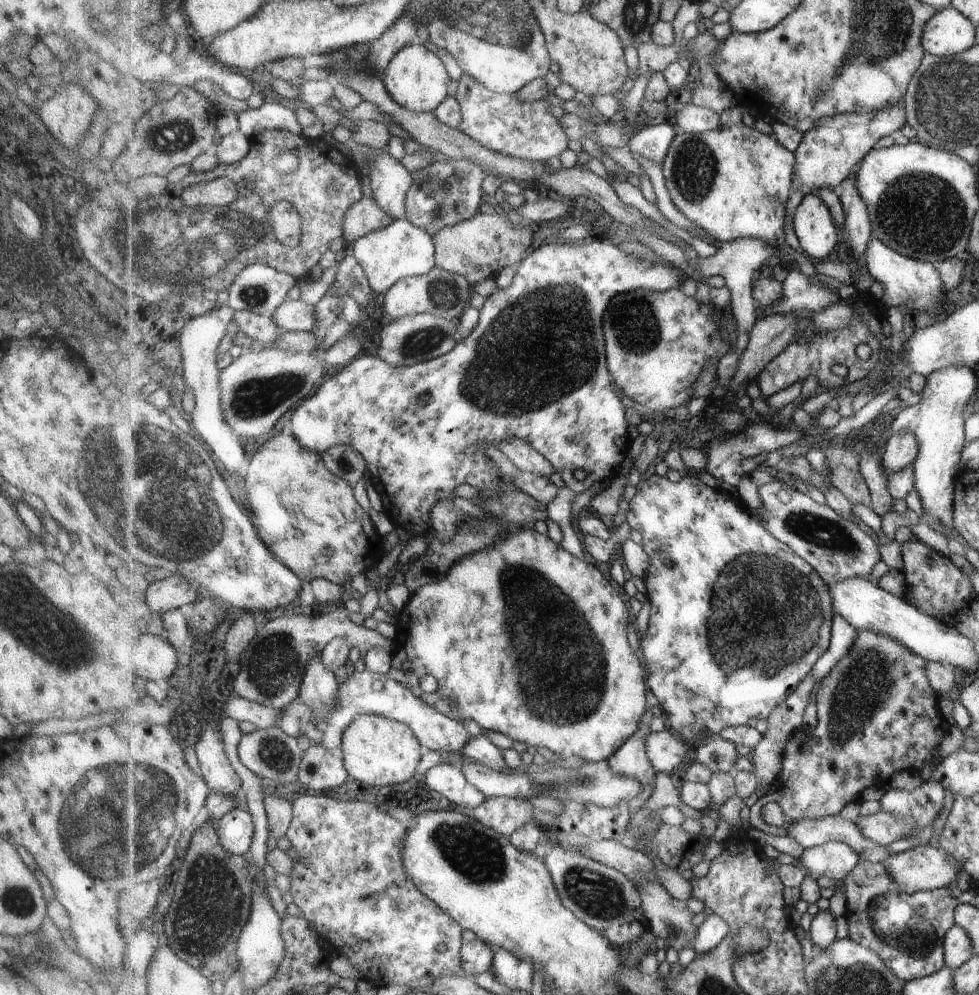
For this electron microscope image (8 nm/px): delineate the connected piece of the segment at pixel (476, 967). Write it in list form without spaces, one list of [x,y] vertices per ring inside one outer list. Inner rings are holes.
[[[476,938],[463,943],[461,959],[464,972],[469,978],[473,979],[483,972],[491,973],[495,961],[494,947]]]

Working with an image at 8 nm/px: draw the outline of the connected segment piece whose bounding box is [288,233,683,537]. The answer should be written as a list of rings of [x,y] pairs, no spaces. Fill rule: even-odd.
[[[592,233],[582,240],[570,241],[568,244],[547,244],[538,246],[534,251],[523,260],[514,274],[514,279],[509,287],[503,291],[497,291],[486,298],[481,312],[480,322],[474,329],[474,332],[457,343],[454,350],[437,359],[426,361],[411,367],[393,367],[383,361],[379,356],[366,355],[357,358],[352,364],[341,369],[326,380],[315,392],[314,396],[306,399],[294,412],[288,425],[288,430],[295,435],[303,447],[308,450],[325,453],[332,447],[338,445],[353,446],[365,458],[366,468],[371,472],[371,480],[376,487],[384,506],[383,513],[394,526],[405,529],[413,536],[423,537],[429,530],[431,510],[435,504],[442,499],[454,498],[455,488],[463,484],[471,485],[480,490],[481,493],[487,493],[501,490],[502,476],[499,466],[483,454],[481,444],[488,443],[494,448],[500,450],[500,446],[507,439],[518,437],[526,441],[532,448],[535,448],[549,463],[555,468],[555,471],[562,476],[566,487],[571,488],[575,493],[584,493],[591,489],[596,483],[603,483],[615,479],[619,476],[621,462],[629,454],[629,424],[625,418],[625,406],[621,398],[617,398],[617,392],[613,388],[613,376],[608,370],[606,360],[606,339],[603,334],[603,316],[610,306],[610,301],[617,294],[633,292],[638,289],[664,292],[680,286],[683,282],[681,270],[667,266],[666,261],[659,262],[659,256],[651,260],[639,260],[637,256],[625,254],[618,244],[611,243],[609,239],[599,237]],[[428,392],[429,401],[423,401],[423,394]],[[583,469],[586,473],[584,480],[575,478],[575,470]]]

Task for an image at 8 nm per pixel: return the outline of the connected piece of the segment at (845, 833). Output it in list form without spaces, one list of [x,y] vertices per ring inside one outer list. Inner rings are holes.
[[[839,815],[806,819],[799,823],[785,817],[783,827],[790,831],[788,836],[795,838],[805,849],[838,841],[850,845],[868,862],[885,863],[894,856],[887,846],[867,838],[857,822],[845,820]]]

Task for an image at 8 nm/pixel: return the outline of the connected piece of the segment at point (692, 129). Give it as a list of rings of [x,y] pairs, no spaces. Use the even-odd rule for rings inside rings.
[[[688,104],[686,108],[672,116],[671,122],[682,133],[705,133],[720,128],[721,116],[721,113],[718,114],[713,110]]]

